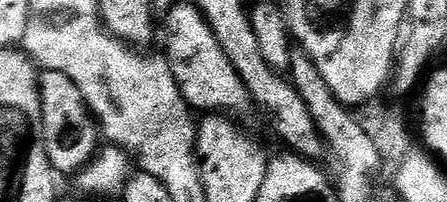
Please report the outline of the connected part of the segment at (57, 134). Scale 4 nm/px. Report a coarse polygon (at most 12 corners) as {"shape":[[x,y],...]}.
{"shape":[[62,71],[38,77],[44,144],[76,175],[99,148],[85,99]]}

